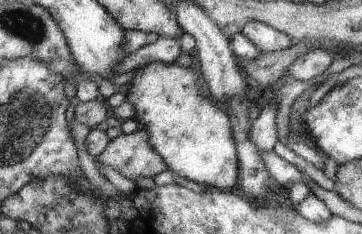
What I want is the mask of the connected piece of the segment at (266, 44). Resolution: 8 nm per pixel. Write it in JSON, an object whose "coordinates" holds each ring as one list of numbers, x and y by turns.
{"coordinates":[[247,20,241,31,248,41,252,41,258,51,261,52,277,52,288,49,294,43,288,35,264,25,264,23,253,22]]}

